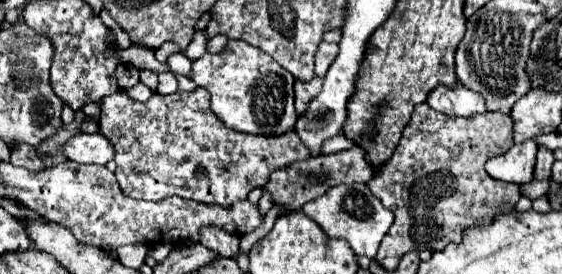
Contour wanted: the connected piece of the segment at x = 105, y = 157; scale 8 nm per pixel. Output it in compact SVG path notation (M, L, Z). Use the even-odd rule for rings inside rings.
M80 133L64 145L64 155L76 163L106 165L114 159L114 147L102 133Z

